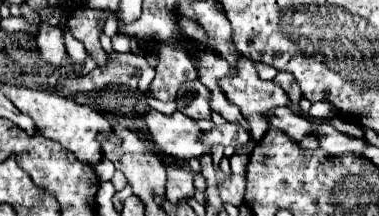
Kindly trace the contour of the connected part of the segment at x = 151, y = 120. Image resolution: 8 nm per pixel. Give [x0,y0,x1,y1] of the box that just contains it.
[145,110,207,160]

